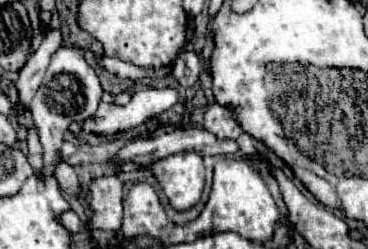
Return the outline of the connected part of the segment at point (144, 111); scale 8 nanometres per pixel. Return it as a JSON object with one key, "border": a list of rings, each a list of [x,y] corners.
{"border":[[[172,87],[136,91],[130,103],[124,107],[114,103],[100,103],[96,115],[86,119],[82,129],[84,133],[96,133],[96,135],[114,135],[120,131],[128,131],[148,121],[154,113],[170,109],[178,101],[180,95]]]}

